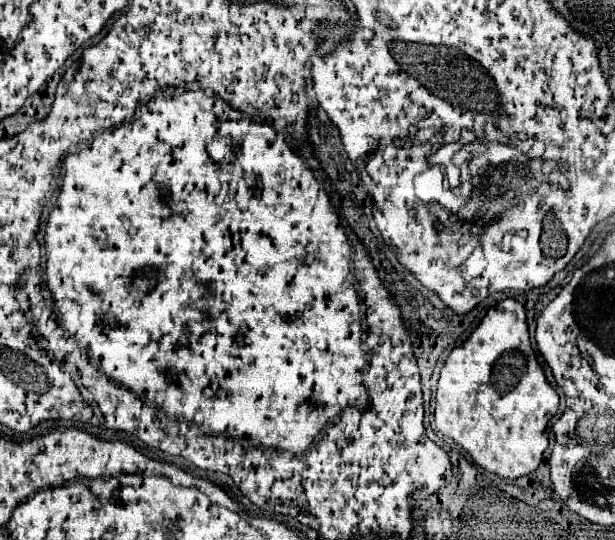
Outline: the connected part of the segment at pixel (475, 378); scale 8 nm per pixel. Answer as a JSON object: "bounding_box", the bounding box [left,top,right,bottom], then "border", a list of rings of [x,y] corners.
{"bounding_box":[435,298,559,479],"border":[[[507,298],[491,307],[469,340],[449,354],[441,368],[435,402],[436,428],[469,452],[475,464],[483,470],[491,470],[506,479],[516,479],[527,476],[543,462],[543,452],[547,450],[547,424],[557,414],[559,396],[537,362],[529,340],[525,310],[517,300]]]}

